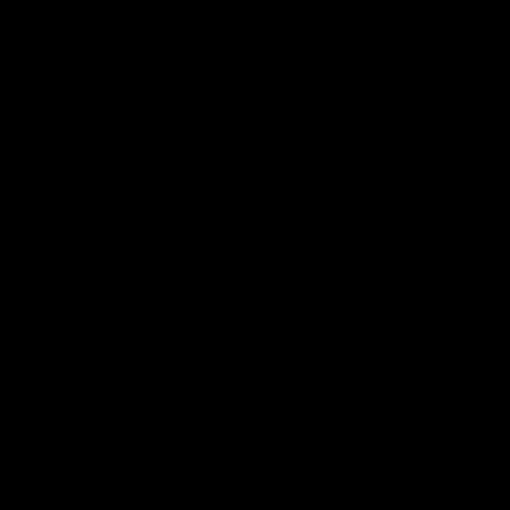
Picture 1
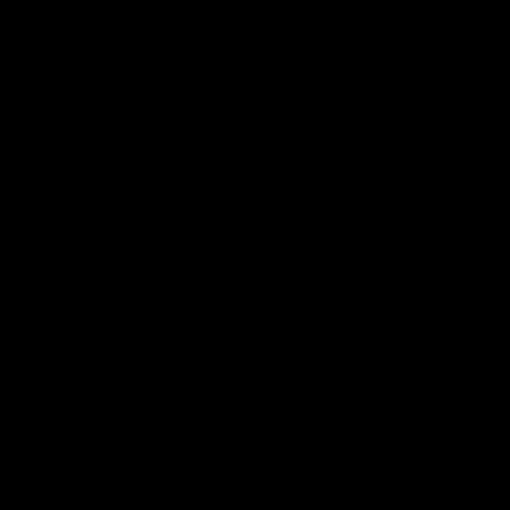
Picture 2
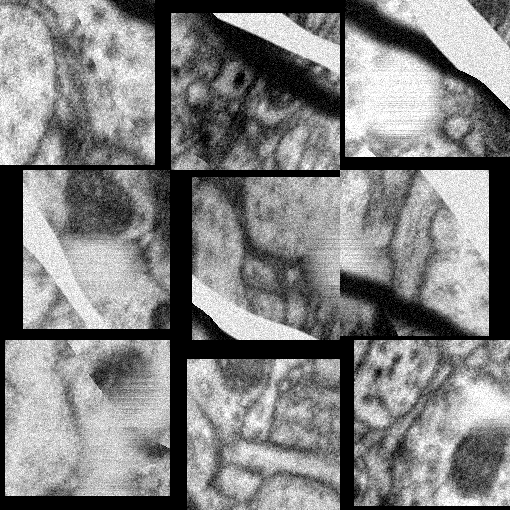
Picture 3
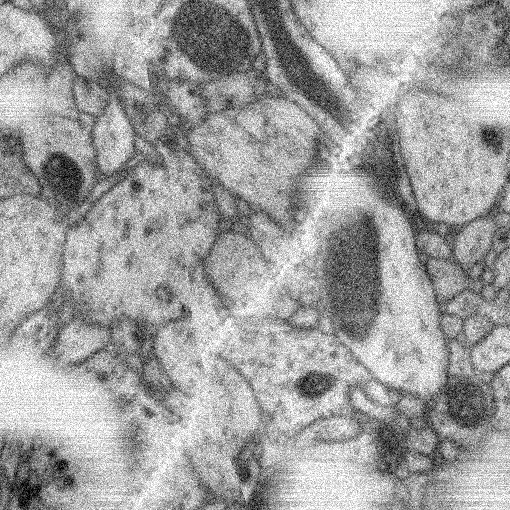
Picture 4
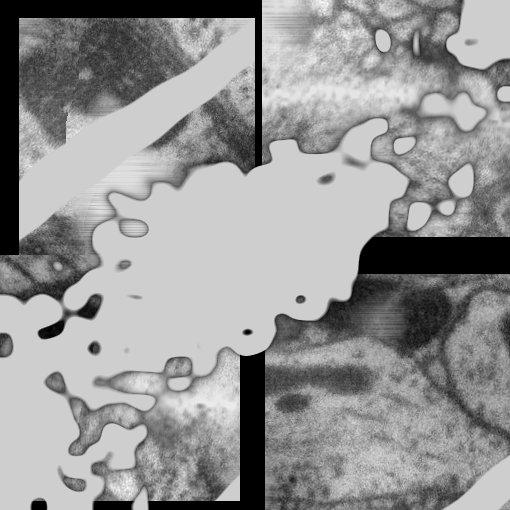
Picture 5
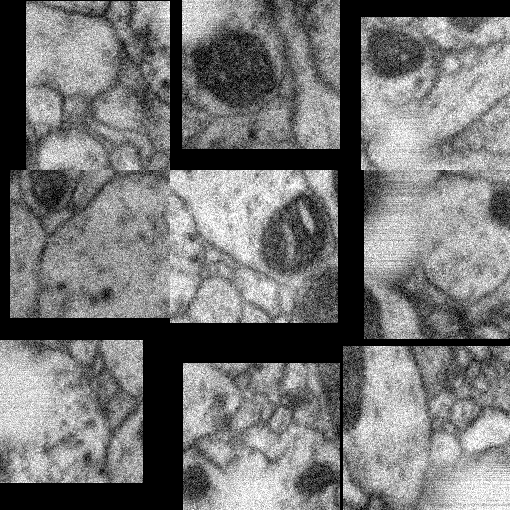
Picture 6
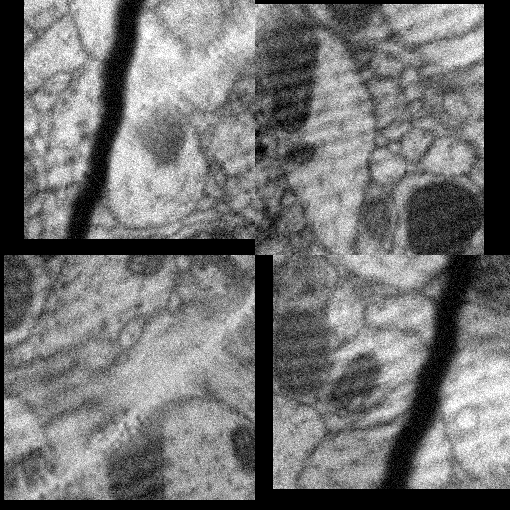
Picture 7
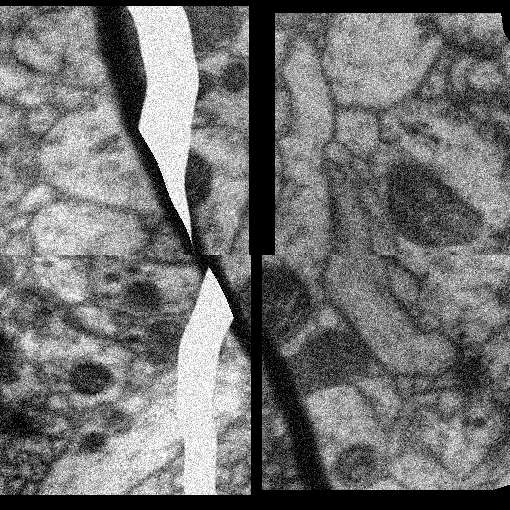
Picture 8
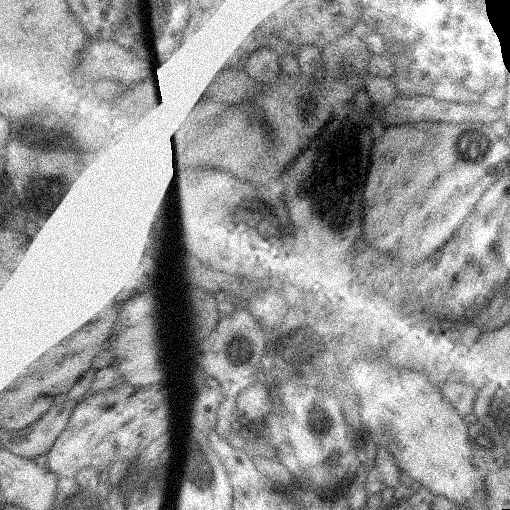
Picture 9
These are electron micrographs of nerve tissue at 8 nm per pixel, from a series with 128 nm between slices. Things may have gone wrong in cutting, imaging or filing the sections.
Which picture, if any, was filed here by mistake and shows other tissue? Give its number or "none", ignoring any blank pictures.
5

